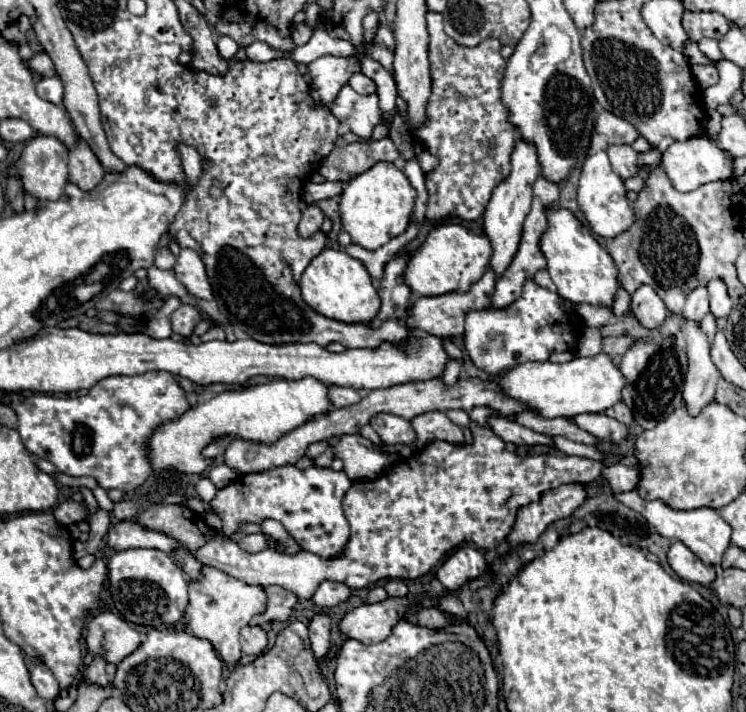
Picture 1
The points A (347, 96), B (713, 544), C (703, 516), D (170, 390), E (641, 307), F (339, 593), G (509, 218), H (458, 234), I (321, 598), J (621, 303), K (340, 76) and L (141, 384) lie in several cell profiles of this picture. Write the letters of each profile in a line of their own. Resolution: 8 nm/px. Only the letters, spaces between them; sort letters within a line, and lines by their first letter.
A
B C
D L
E
F I
G
H
J
K

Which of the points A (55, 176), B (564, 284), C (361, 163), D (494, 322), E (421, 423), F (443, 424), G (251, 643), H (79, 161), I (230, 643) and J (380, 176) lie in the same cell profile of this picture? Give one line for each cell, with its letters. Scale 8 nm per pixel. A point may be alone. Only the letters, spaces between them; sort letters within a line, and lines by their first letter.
A
B
C
D
E F
G
H
I
J

